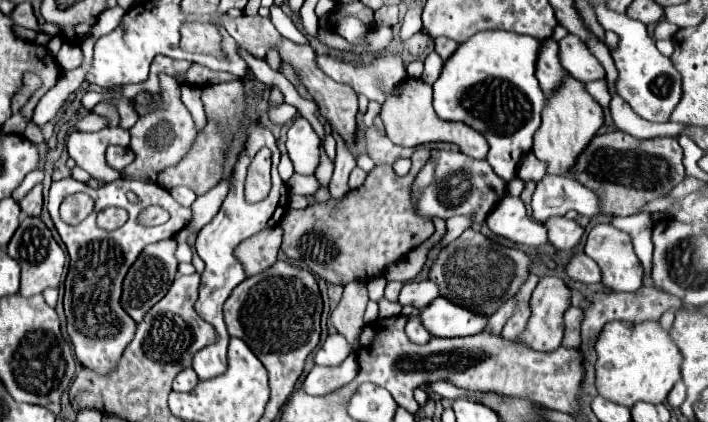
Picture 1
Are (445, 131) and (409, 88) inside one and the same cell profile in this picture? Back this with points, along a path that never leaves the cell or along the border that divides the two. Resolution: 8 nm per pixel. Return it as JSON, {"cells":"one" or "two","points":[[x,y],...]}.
{"cells":"one","points":[[444,131]]}

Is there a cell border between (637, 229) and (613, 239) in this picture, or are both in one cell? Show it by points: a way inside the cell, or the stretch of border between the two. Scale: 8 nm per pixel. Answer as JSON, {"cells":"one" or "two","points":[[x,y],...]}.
{"cells":"two","points":[[610,223],[630,236],[635,254],[643,267],[643,279]]}

